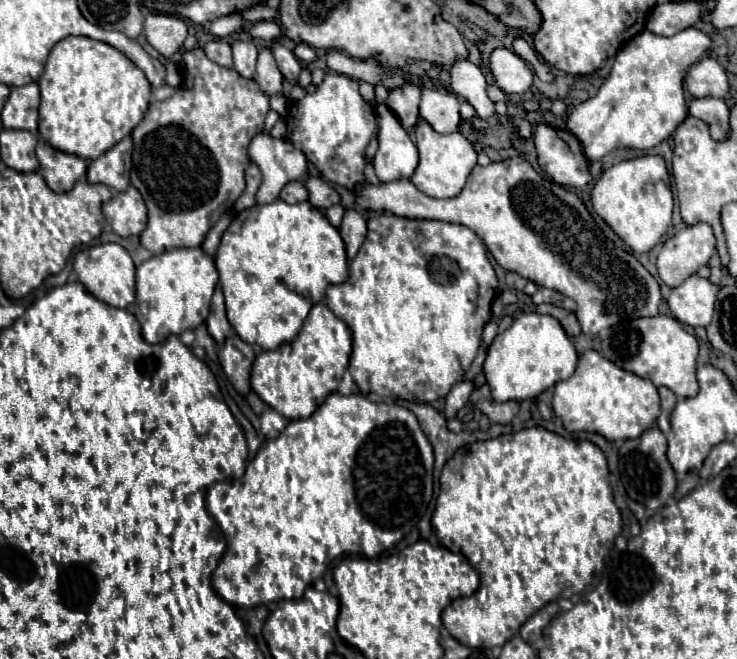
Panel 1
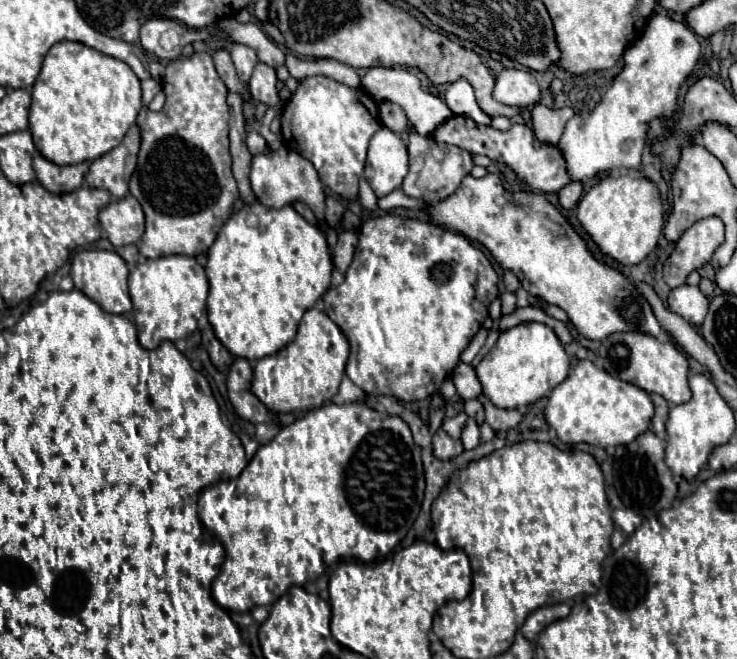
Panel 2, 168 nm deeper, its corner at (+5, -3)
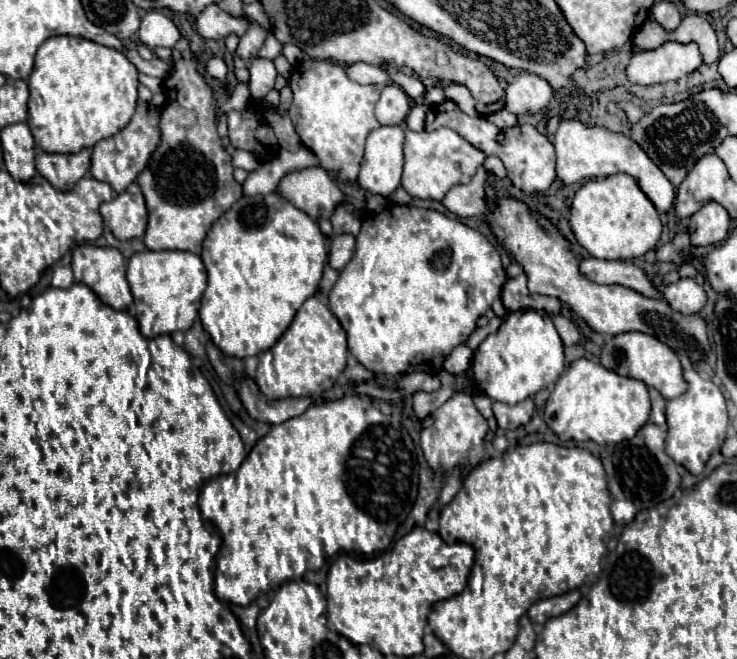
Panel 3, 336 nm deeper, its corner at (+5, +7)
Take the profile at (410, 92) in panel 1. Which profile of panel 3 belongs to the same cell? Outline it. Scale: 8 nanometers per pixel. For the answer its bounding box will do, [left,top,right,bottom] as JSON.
[375,85,409,125]

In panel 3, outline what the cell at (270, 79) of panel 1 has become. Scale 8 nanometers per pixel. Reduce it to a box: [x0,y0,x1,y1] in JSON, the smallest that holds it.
[247,57,277,97]

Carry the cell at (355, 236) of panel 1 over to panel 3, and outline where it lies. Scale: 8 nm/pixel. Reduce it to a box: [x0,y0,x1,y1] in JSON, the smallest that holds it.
[329,233,355,271]

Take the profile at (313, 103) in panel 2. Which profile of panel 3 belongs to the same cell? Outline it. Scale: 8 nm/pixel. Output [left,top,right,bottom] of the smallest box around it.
[287,57,381,183]

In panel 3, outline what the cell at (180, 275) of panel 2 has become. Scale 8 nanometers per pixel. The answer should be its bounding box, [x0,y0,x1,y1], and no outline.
[127,251,207,337]

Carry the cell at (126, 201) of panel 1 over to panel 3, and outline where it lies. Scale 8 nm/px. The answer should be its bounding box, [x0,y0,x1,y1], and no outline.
[99,183,147,241]

